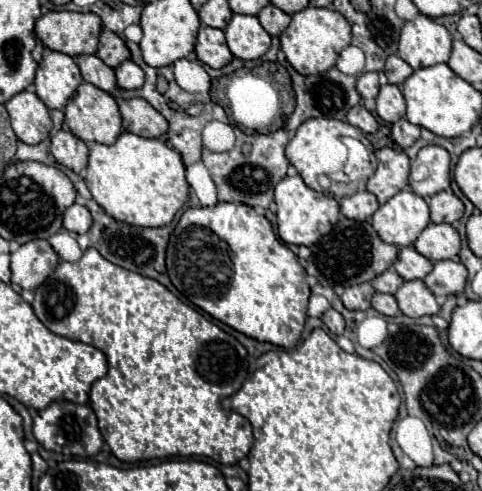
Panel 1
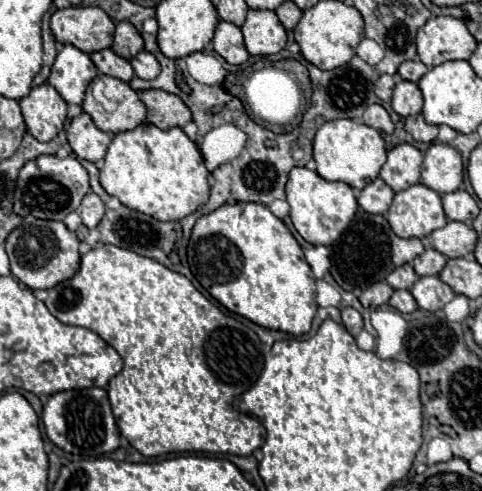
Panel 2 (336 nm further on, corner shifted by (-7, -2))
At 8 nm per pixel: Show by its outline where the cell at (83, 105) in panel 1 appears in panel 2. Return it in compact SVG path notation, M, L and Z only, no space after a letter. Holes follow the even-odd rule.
M107 75L97 76L89 84L85 92L83 110L93 118L97 128L101 128L103 132L113 132L113 134L137 128L139 124L145 122L145 112L147 112L145 104L139 100L137 92L127 82ZM115 100L117 100L116 103L114 103Z

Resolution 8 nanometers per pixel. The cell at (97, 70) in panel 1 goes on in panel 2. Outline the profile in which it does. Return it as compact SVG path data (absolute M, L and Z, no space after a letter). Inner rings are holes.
M111 48L93 52L93 54L91 54L91 60L95 62L95 66L97 66L97 70L99 70L101 74L119 78L119 80L123 80L123 82L129 82L129 80L135 76L131 64L129 64L125 58L121 58L121 56L117 56L115 52L111 52Z

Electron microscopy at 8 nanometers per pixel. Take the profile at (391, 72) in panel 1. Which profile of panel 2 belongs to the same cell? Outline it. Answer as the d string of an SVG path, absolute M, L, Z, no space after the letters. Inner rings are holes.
M407 60L399 66L399 76L403 80L409 80L409 82L419 82L421 76L427 72L429 68L421 62L421 60Z

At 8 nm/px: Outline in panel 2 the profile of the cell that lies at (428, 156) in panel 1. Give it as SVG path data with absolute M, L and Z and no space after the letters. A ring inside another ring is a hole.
M431 144L421 170L423 184L439 194L455 192L463 182L461 154L449 144Z

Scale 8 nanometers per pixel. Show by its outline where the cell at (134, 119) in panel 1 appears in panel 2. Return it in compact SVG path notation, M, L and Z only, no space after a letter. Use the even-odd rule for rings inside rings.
M143 90L139 92L139 98L147 106L147 122L161 130L169 130L173 126L183 128L191 122L191 110L175 94L163 90Z

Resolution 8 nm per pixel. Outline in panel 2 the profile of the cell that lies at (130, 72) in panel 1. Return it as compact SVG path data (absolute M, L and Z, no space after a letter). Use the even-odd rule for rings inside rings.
M147 50L139 52L137 56L133 56L131 58L131 66L133 66L135 74L139 78L143 78L143 80L151 80L151 78L159 76L159 72L161 72L161 66L159 66L157 58L151 52L147 52Z

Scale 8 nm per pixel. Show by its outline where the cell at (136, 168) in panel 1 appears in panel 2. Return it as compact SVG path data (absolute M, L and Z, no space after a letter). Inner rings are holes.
M141 124L135 130L119 132L113 136L105 156L105 164L101 168L101 186L107 190L107 194L119 198L125 206L137 212L143 212L157 220L181 220L189 216L191 212L195 212L199 206L207 204L209 170L205 168L205 162L197 144L181 128L159 130L153 124Z

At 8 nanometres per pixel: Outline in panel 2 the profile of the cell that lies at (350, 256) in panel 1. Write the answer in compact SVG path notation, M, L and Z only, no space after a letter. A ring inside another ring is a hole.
M357 212L343 236L331 246L331 276L345 290L363 290L371 284L383 282L391 270L413 262L425 248L419 238L399 238L385 216Z

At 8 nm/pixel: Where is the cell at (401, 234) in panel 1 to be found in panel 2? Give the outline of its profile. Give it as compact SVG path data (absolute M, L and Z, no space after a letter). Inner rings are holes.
M425 184L397 192L387 212L393 232L401 238L423 238L447 224L441 196Z

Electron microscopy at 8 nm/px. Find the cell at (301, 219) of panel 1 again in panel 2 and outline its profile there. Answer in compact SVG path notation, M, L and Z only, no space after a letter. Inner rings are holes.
M295 166L289 172L289 182L287 182L287 202L291 206L291 222L295 230L311 244L323 244L331 246L341 232L347 228L347 224L353 220L357 212L357 198L351 186L345 182L329 182L323 180L317 172L309 168L299 168Z

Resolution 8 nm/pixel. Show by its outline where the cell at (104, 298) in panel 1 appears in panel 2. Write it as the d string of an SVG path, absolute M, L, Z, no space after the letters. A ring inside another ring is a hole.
M105 244L81 256L79 272L47 292L45 306L63 324L97 332L123 358L123 370L109 382L109 402L121 434L143 456L211 452L249 456L265 442L265 428L253 416L233 410L235 396L247 392L263 370L259 336L205 298L189 278L157 260Z

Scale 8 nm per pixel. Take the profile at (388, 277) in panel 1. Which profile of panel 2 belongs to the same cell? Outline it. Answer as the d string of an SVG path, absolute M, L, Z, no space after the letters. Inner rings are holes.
M403 264L399 268L395 268L389 276L387 276L387 284L395 290L409 290L415 282L419 280L417 272L413 270L411 264Z

